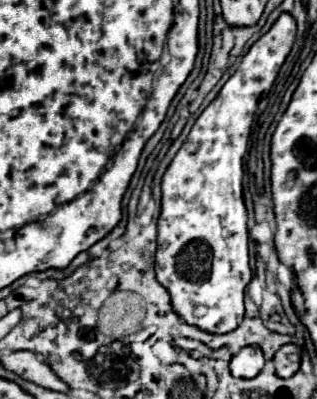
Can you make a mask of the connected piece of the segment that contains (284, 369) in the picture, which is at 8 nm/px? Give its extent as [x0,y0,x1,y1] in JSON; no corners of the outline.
[273,343,301,377]

